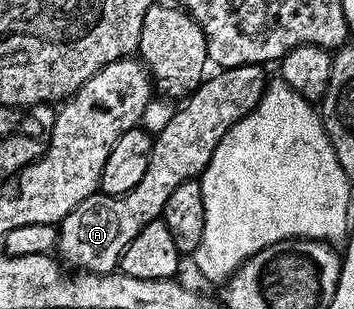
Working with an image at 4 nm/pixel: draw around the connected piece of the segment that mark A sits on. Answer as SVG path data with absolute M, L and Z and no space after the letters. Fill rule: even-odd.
M262 65L228 66L215 72L219 74L212 78L211 75L204 77L196 90L176 109L169 124L154 135L149 168L145 168L141 184L127 194L90 194L58 223L58 257L72 271L86 272L91 276L107 274L111 269L114 271L137 232L162 215L165 200L169 200L173 188L198 179L207 169L227 129L257 108L269 81L268 75L263 75L263 70Z

